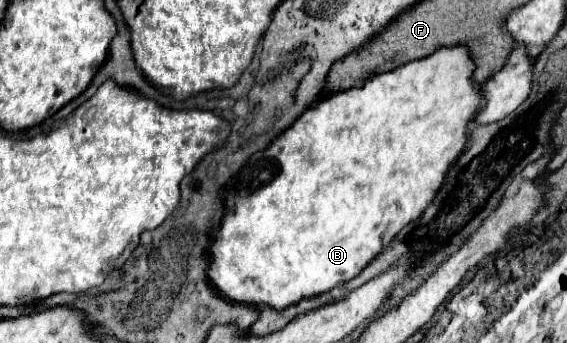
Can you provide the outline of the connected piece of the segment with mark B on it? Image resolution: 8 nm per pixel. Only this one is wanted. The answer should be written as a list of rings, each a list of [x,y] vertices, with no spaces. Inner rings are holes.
[[[440,48],[434,54],[412,60],[404,66],[398,66],[390,72],[376,74],[370,80],[366,80],[362,86],[354,86],[348,90],[340,90],[328,98],[322,98],[314,102],[310,108],[302,112],[302,116],[296,118],[292,126],[288,126],[288,132],[282,132],[268,148],[262,152],[256,152],[250,156],[248,164],[242,166],[238,172],[234,184],[232,180],[222,188],[222,204],[224,214],[220,218],[220,226],[212,236],[210,244],[210,264],[208,264],[208,278],[212,280],[212,286],[222,294],[228,296],[228,300],[236,300],[240,304],[248,306],[272,306],[276,312],[300,302],[308,296],[318,296],[328,290],[332,290],[338,284],[344,284],[358,276],[362,268],[382,252],[384,246],[390,244],[390,240],[412,220],[420,218],[420,214],[426,210],[434,194],[440,190],[440,184],[444,184],[444,176],[448,174],[448,168],[456,162],[460,152],[466,146],[466,126],[472,122],[472,116],[484,100],[480,98],[478,86],[472,82],[474,64],[468,56],[468,48]]]

